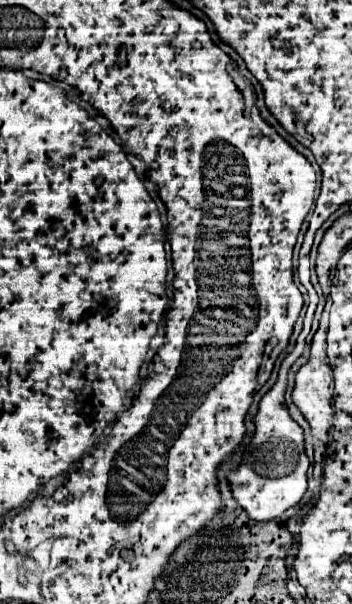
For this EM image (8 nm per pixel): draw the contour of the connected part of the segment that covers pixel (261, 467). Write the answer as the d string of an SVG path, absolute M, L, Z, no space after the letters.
M300 339L296 347L284 357L278 373L278 381L274 387L262 397L258 405L258 413L254 415L254 437L246 447L244 459L238 465L238 469L228 473L228 483L232 489L232 495L240 509L254 521L268 521L278 515L282 515L286 509L294 507L302 495L306 493L306 471L310 467L308 457L304 455L304 441L302 441L302 429L290 419L288 407L284 403L284 391L286 391L286 373L290 365L302 355L304 341Z

